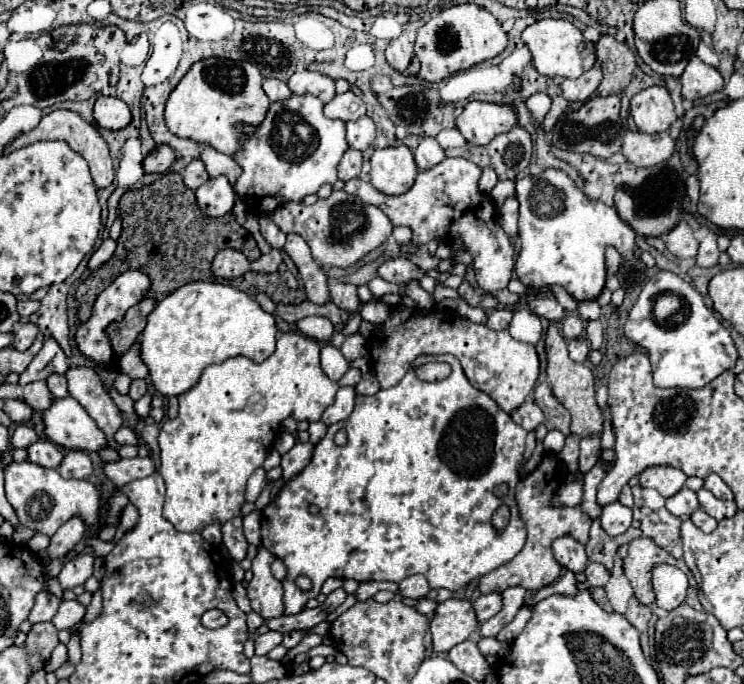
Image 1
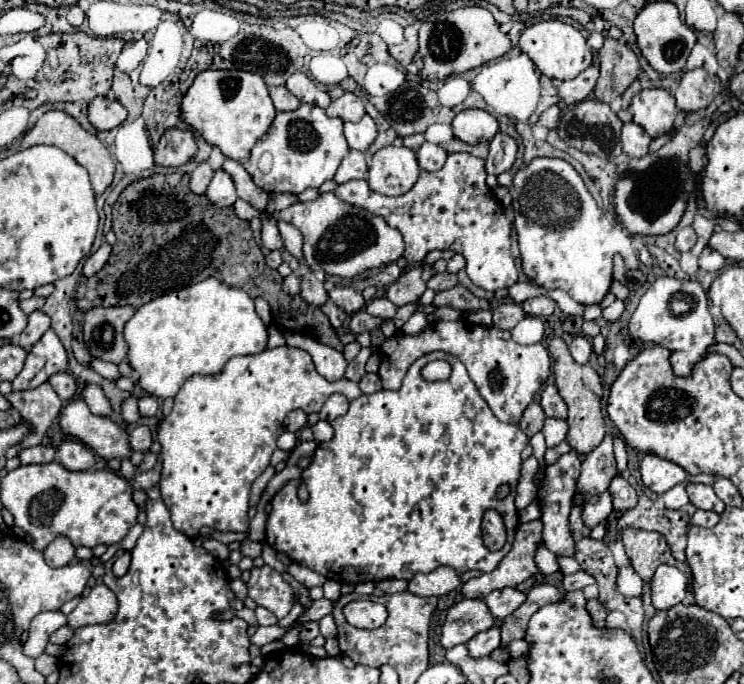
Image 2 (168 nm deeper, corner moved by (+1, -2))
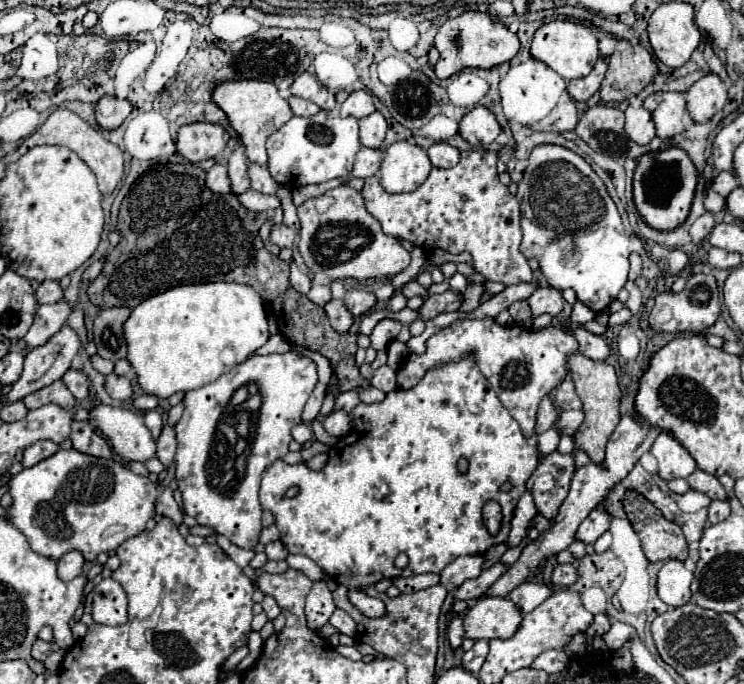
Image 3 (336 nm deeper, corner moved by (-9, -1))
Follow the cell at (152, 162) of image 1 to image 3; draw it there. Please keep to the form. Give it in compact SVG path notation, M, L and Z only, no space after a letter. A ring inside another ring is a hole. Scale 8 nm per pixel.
M192 123L178 129L176 149L178 155L188 159L190 163L200 163L204 159L220 155L226 147L226 141L228 135L220 125Z

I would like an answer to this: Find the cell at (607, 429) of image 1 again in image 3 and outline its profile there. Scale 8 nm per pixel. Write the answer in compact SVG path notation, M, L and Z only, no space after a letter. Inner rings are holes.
M624 415L618 423L618 427L614 429L614 433L610 435L610 441L606 445L606 457L602 461L602 465L590 463L586 467L580 467L574 477L572 477L572 485L570 485L570 493L566 497L566 501L562 503L554 523L550 525L550 531L540 535L538 541L530 541L528 547L522 551L520 559L516 563L510 565L510 571L504 573L490 589L486 595L498 595L498 597L506 597L516 585L524 583L528 579L528 575L534 575L538 571L540 561L544 561L546 557L554 557L558 555L562 549L568 549L568 545L574 541L574 531L578 529L578 525L588 517L588 513L598 507L598 503L604 503L604 499L608 497L608 493L632 471L632 467L636 465L636 461L650 451L654 439L660 435L660 431L656 427L650 427L646 423L640 423L636 417L632 415Z

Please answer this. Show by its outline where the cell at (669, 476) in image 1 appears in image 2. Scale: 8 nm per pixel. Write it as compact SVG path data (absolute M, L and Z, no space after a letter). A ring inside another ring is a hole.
M652 452L642 456L640 474L642 474L644 486L648 486L656 494L664 494L672 486L688 480L688 474L682 466L678 466L666 458L660 458Z

